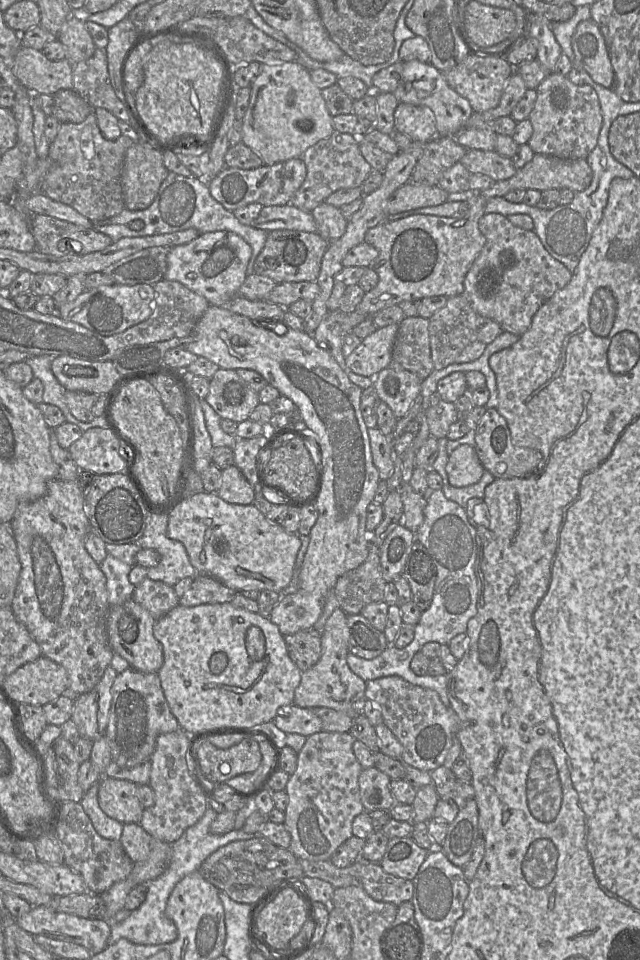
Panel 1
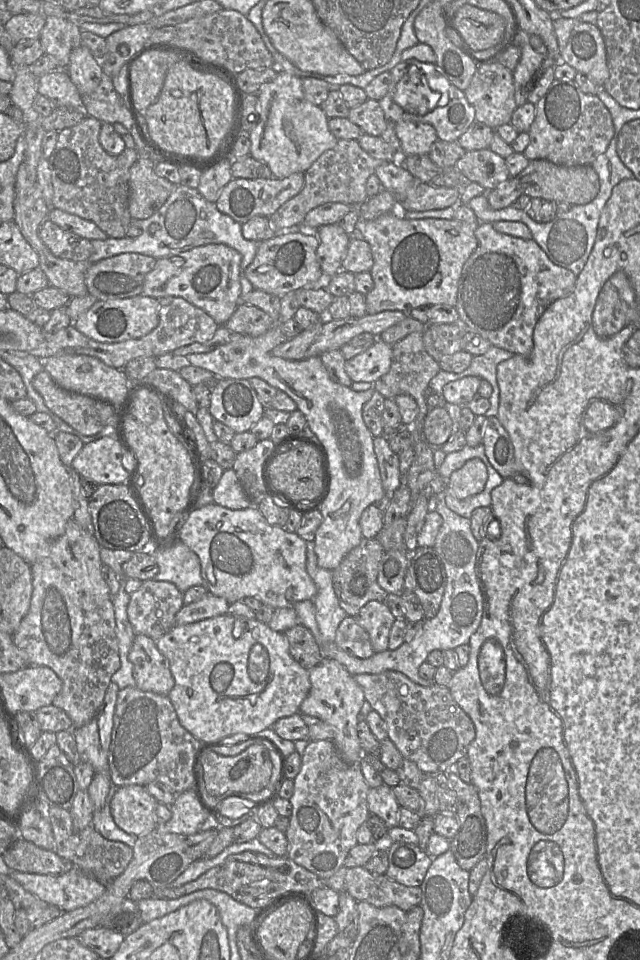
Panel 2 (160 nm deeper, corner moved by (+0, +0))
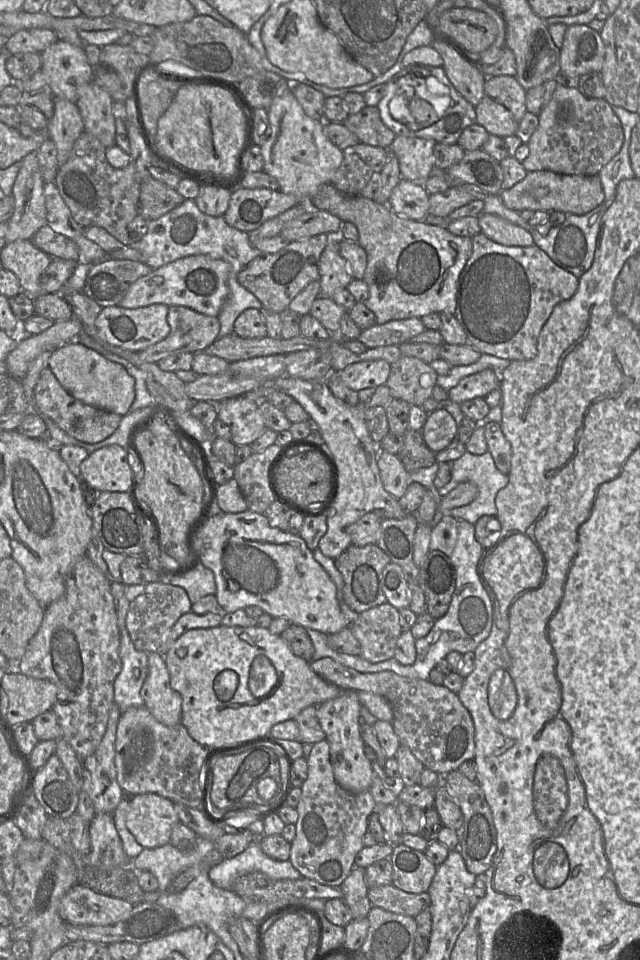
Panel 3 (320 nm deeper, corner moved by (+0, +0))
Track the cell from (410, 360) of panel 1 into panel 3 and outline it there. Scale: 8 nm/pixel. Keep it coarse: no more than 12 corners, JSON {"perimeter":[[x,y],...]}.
{"perimeter":[[402,355],[385,384],[392,398],[421,406],[437,376],[423,360]]}

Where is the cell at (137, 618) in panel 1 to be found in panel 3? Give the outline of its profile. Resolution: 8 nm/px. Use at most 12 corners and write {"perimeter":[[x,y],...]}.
{"perimeter":[[148,654],[140,694],[158,722],[181,723],[182,697],[172,689],[164,656]]}

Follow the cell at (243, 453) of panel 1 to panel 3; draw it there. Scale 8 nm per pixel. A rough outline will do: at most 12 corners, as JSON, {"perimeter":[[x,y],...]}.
{"perimeter":[[275,443],[233,466],[248,510],[265,514],[274,502],[269,472]]}

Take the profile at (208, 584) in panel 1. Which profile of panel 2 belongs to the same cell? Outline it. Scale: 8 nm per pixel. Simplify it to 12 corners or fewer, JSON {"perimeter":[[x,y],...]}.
{"perimeter":[[208,592],[184,605],[176,625],[198,622],[228,612],[226,599]]}

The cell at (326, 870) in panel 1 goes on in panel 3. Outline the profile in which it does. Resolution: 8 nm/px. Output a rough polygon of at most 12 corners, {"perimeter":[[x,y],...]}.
{"perimeter":[[392,884],[368,888],[372,907],[412,918],[431,904]]}

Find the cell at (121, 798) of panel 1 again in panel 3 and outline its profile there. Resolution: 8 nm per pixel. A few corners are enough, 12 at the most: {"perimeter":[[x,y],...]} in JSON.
{"perimeter":[[156,793],[132,796],[126,826],[144,848],[170,843],[180,822]]}

